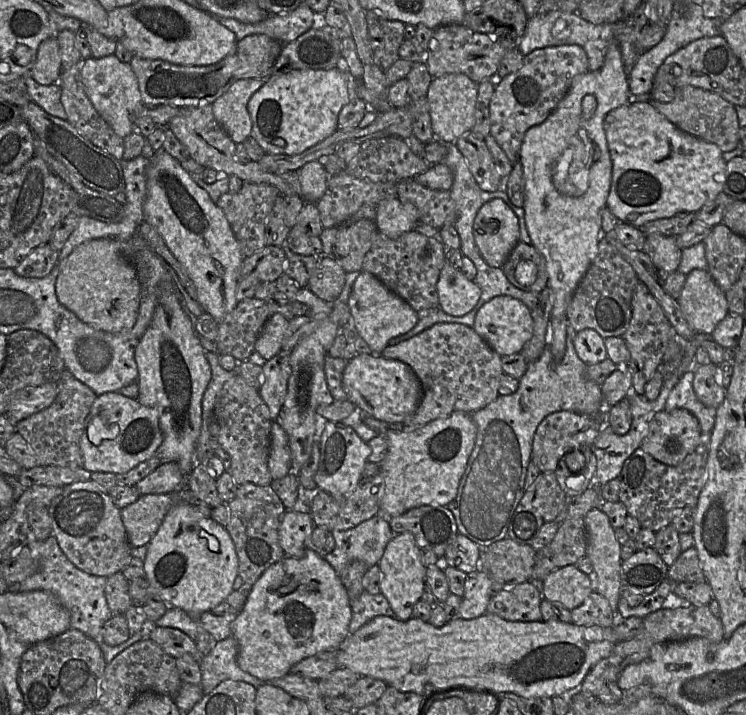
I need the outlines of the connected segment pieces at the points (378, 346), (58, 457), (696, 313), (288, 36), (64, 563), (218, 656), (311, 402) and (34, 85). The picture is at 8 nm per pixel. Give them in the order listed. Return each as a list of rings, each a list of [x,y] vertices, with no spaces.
[[[366,271],[355,279],[347,305],[358,334],[377,355],[389,346],[389,340],[407,333],[419,321],[417,312],[407,302]]]
[[[74,376],[57,383],[58,393],[54,402],[42,411],[19,421],[15,431],[22,435],[33,449],[38,465],[83,468],[80,439],[85,420],[97,397],[95,392]]]
[[[693,269],[686,275],[679,304],[689,326],[705,334],[712,334],[729,313],[725,292],[703,269]]]
[[[305,1],[293,11],[270,14],[256,24],[245,24],[233,18],[214,16],[223,26],[231,30],[237,41],[253,34],[266,35],[282,44],[294,41],[314,25],[315,13]]]
[[[53,535],[45,540],[33,540],[26,545],[30,548],[31,556],[37,564],[37,571],[24,581],[10,585],[7,591],[41,590],[55,595],[70,614],[71,628],[83,632],[99,645],[106,665],[124,649],[137,641],[142,641],[142,634],[134,633],[127,641],[119,645],[110,646],[105,643],[103,626],[113,616],[105,596],[105,586],[109,576],[91,575],[77,568],[67,558]]]
[[[234,637],[217,641],[215,646],[198,661],[201,670],[200,687],[210,693],[222,681],[234,680],[259,687],[263,681],[243,671],[238,663],[238,644]]]
[[[301,288],[293,300],[309,308],[309,316],[318,320],[318,327],[300,341],[291,353],[290,365],[292,373],[288,380],[287,395],[275,422],[282,426],[288,437],[288,445],[293,462],[293,470],[298,474],[298,491],[293,511],[311,512],[311,500],[317,489],[314,475],[319,458],[319,440],[325,424],[324,417],[317,414],[320,405],[330,405],[333,398],[326,381],[324,362],[334,339],[340,333],[338,325],[330,319],[333,302],[326,302],[315,296],[308,288]]]
[[[30,76],[25,77],[24,81],[28,96],[32,102],[49,115],[67,121],[67,115],[61,103],[61,88],[58,83],[41,85]]]

